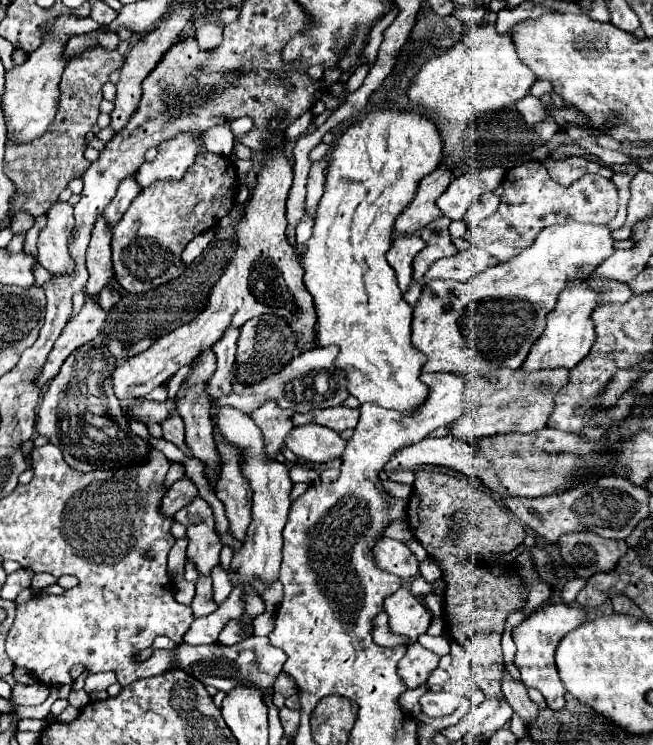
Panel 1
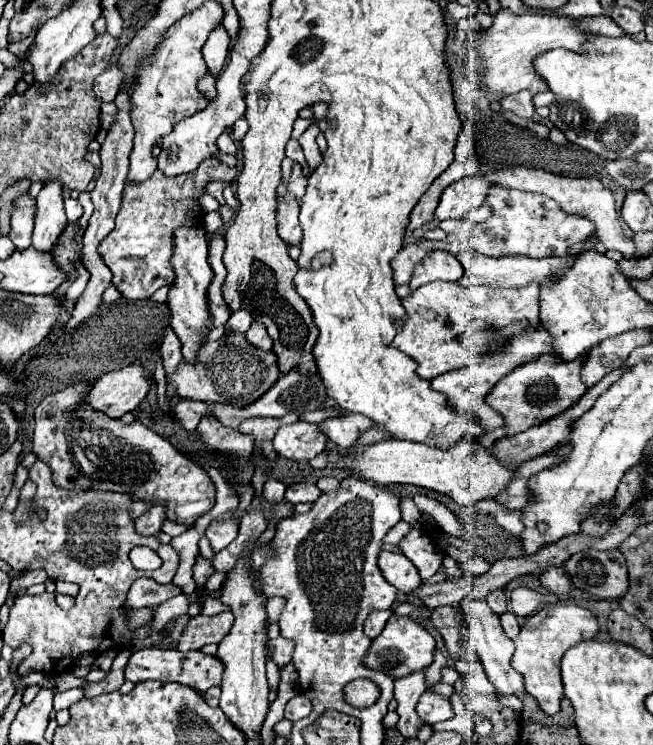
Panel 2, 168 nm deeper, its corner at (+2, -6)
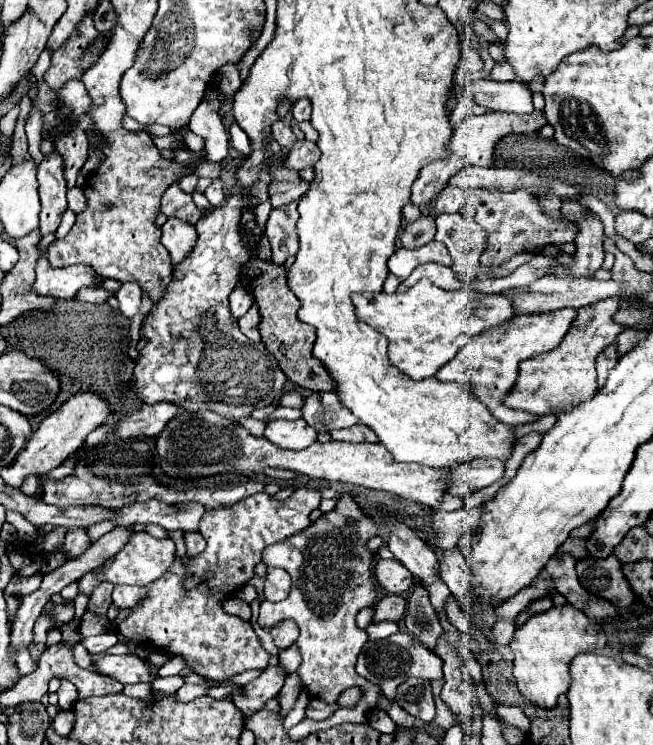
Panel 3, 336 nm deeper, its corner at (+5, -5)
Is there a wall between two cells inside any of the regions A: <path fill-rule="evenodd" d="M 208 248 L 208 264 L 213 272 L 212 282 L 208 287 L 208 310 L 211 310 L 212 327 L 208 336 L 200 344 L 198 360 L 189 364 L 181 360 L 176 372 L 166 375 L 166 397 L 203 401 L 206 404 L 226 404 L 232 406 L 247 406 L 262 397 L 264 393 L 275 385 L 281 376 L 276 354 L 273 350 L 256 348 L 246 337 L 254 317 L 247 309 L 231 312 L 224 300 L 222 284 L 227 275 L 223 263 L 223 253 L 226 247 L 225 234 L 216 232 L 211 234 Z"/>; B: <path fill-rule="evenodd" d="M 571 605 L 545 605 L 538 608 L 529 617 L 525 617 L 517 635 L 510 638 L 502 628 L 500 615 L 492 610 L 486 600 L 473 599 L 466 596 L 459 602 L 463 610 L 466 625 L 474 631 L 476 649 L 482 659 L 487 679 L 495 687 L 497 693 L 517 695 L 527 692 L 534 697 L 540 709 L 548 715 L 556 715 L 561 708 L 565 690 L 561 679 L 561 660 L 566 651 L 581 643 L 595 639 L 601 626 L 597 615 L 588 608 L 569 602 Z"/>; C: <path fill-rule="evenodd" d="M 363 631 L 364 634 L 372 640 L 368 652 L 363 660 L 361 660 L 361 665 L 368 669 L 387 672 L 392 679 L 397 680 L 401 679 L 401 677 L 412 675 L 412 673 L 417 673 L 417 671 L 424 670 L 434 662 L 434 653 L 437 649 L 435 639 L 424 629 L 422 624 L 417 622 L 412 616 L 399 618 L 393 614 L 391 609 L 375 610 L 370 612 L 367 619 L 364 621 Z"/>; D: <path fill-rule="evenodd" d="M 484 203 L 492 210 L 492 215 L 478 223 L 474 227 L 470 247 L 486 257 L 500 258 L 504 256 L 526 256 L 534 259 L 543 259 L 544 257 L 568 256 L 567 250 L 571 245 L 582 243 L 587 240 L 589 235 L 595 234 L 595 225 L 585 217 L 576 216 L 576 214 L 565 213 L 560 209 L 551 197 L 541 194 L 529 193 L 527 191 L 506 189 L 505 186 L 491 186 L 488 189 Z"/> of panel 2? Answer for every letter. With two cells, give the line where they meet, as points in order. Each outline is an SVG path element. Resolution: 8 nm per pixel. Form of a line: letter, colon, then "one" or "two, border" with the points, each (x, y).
A: two, border (231, 312), (227, 321), (228, 325), (232, 329), (244, 333)
B: two, border (513, 638), (514, 649), (510, 663), (521, 676), (525, 691)
C: two, border (393, 614), (383, 627), (372, 640)
D: one

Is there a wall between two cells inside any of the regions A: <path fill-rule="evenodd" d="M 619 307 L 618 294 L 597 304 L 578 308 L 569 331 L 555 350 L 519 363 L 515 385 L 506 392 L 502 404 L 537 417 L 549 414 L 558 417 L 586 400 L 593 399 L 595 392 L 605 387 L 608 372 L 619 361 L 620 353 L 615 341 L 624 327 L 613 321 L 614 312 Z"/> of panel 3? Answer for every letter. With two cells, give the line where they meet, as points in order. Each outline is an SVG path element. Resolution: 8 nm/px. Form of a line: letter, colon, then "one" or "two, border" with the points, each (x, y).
A: two, border (615, 342), (609, 343), (595, 358), (595, 381), (598, 388)

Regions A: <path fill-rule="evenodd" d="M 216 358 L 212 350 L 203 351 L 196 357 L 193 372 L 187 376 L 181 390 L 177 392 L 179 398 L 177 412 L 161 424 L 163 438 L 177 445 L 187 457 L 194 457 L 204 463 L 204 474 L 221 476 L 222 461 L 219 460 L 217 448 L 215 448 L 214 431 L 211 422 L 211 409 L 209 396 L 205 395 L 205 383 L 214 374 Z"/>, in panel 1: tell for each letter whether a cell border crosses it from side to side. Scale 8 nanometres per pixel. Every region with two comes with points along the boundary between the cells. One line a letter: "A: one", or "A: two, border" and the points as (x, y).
A: two, border (175, 413), (182, 419), (184, 426), (183, 441), (191, 456)

